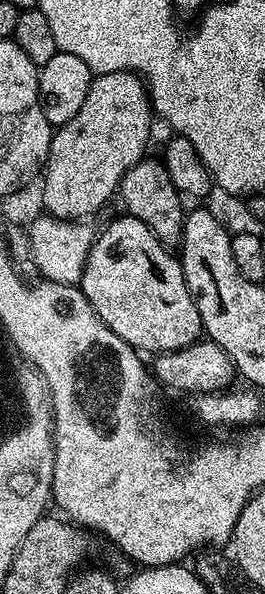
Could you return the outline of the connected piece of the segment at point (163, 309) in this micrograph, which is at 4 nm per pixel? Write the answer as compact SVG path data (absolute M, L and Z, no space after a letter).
M127 215L116 217L104 230L99 230L98 236L92 242L92 249L88 252L88 262L84 264L84 274L80 276L78 287L86 295L86 299L94 307L94 311L102 319L102 323L106 323L106 327L110 327L110 331L114 331L114 335L121 337L133 349L141 354L159 355L169 353L170 351L178 351L187 345L194 345L202 337L202 326L200 316L198 315L198 307L192 298L190 287L184 278L184 271L181 265L181 258L169 246L163 245L161 241L154 235L154 231L150 231L150 227L146 227L146 223L142 223L142 219L134 219Z

